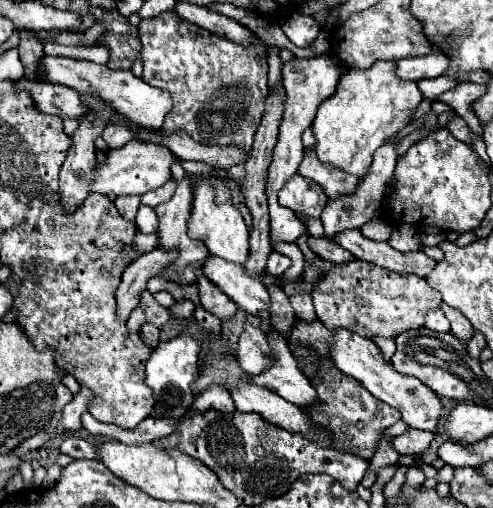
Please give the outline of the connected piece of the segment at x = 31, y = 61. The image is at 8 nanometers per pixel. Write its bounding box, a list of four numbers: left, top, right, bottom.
[16,29,44,81]

